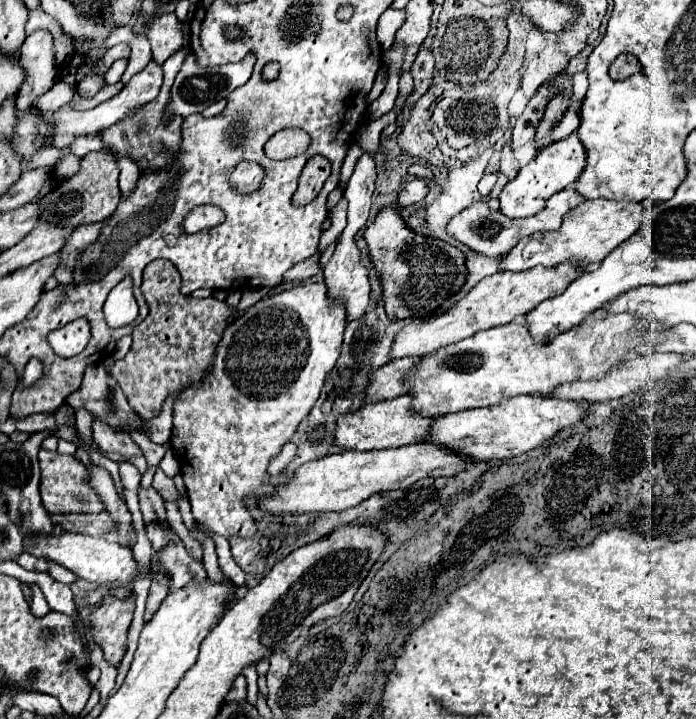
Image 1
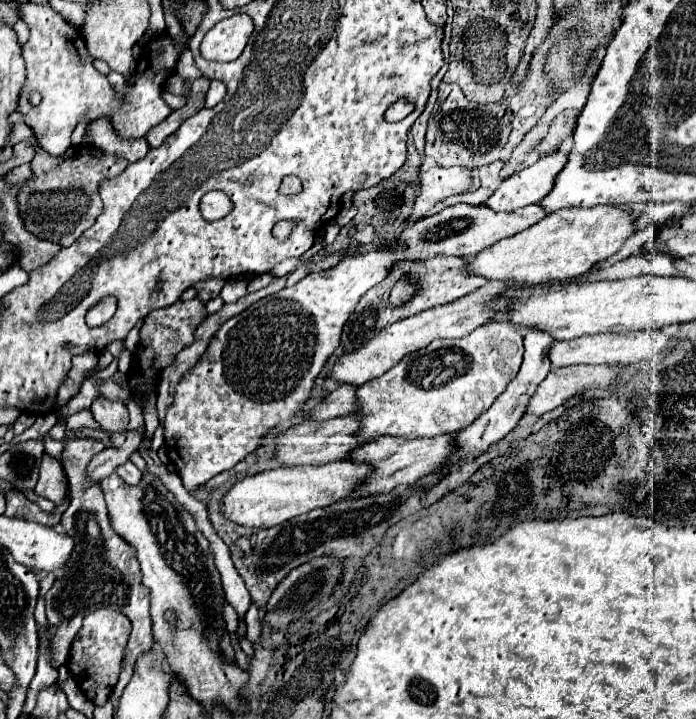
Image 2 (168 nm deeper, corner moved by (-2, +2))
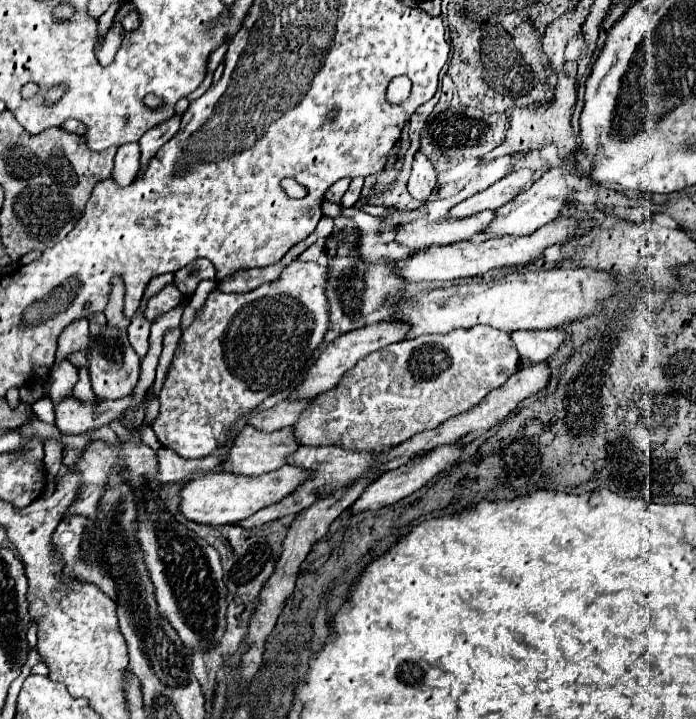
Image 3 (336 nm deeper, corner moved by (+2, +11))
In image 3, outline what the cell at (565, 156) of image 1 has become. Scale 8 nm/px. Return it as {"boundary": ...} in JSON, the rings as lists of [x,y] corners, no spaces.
{"boundary":[[[530,169],[514,171],[514,173],[506,175],[504,179],[496,181],[494,185],[490,185],[488,189],[464,199],[458,205],[454,205],[448,211],[448,219],[470,217],[470,215],[476,215],[476,213],[486,211],[486,209],[494,211],[494,209],[502,207],[504,203],[512,201],[518,195],[518,191],[522,191],[524,187],[530,187],[532,183],[534,183],[534,173]]]}

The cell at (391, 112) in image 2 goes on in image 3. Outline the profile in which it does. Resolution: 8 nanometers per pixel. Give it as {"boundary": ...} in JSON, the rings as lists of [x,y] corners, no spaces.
{"boundary":[[[408,77],[392,79],[392,83],[388,85],[388,101],[398,105],[404,99],[408,99],[408,95],[410,95],[410,79]]]}

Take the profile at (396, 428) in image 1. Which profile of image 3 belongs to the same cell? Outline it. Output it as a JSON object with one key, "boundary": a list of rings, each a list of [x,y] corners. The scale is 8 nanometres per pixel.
{"boundary":[[[244,427],[232,441],[230,451],[226,453],[226,459],[222,461],[220,469],[224,473],[234,473],[234,475],[262,475],[274,469],[280,469],[286,463],[286,455],[298,449],[298,443],[292,439],[292,429],[280,429],[274,433],[262,433],[254,427]]]}

